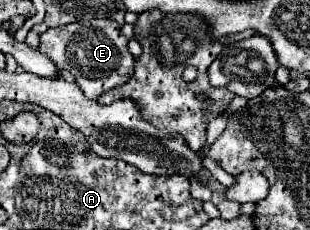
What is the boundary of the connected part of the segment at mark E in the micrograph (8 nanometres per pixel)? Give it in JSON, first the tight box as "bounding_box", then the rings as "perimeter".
{"bounding_box":[39,19,133,99],"perimeter":[[[91,19],[87,23],[69,23],[63,27],[47,29],[41,35],[39,51],[53,59],[59,69],[69,71],[75,83],[89,99],[97,99],[109,89],[121,87],[133,75],[133,55],[127,49],[129,39],[121,33],[121,27],[113,19]]]}

